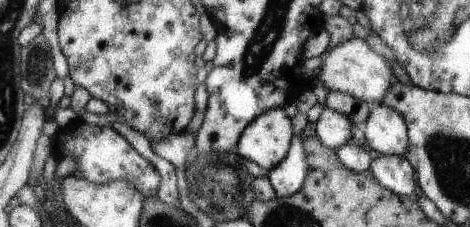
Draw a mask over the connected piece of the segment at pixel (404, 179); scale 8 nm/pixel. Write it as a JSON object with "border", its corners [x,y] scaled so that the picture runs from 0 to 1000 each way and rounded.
{"border":[[[806,683],[789,709],[785,740],[794,775],[830,846],[872,859],[883,828],[879,736],[849,683]]]}

